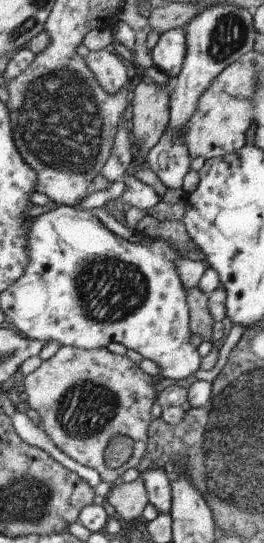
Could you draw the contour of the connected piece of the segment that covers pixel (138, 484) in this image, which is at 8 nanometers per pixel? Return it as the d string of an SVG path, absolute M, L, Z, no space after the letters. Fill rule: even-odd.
M137 476L131 482L118 480L111 486L104 499L124 522L132 523L132 520L140 516L147 503L146 489L141 476Z

